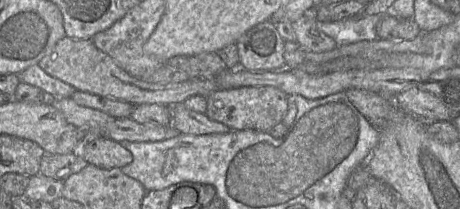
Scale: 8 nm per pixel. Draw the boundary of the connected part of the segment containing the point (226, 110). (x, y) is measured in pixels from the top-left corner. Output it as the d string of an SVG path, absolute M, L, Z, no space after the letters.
M272 86L239 87L218 89L207 98L205 115L212 121L222 123L231 131L256 130L268 132L283 122L288 109L288 95Z

